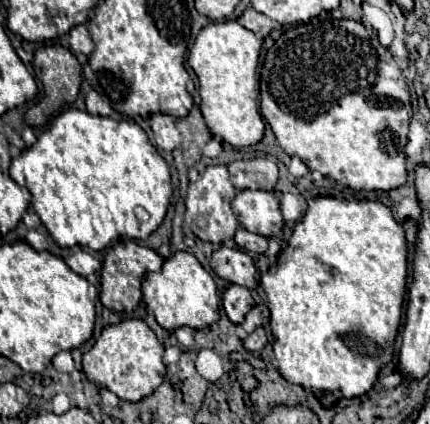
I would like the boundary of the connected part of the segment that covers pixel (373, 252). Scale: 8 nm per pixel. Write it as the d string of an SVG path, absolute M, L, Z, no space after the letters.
M315 197L309 201L309 209L305 217L293 227L293 235L287 243L287 249L279 253L277 263L271 269L273 275L265 275L261 279L261 287L265 291L265 303L269 307L271 319L269 327L275 337L273 343L274 358L271 363L289 381L295 385L301 385L307 391L331 391L331 393L341 393L343 397L359 397L367 391L373 389L379 371L393 359L395 351L395 337L401 325L401 313L403 313L403 297L405 297L405 287L407 287L407 241L401 225L391 215L391 209L385 207L379 201L341 201L333 197Z

